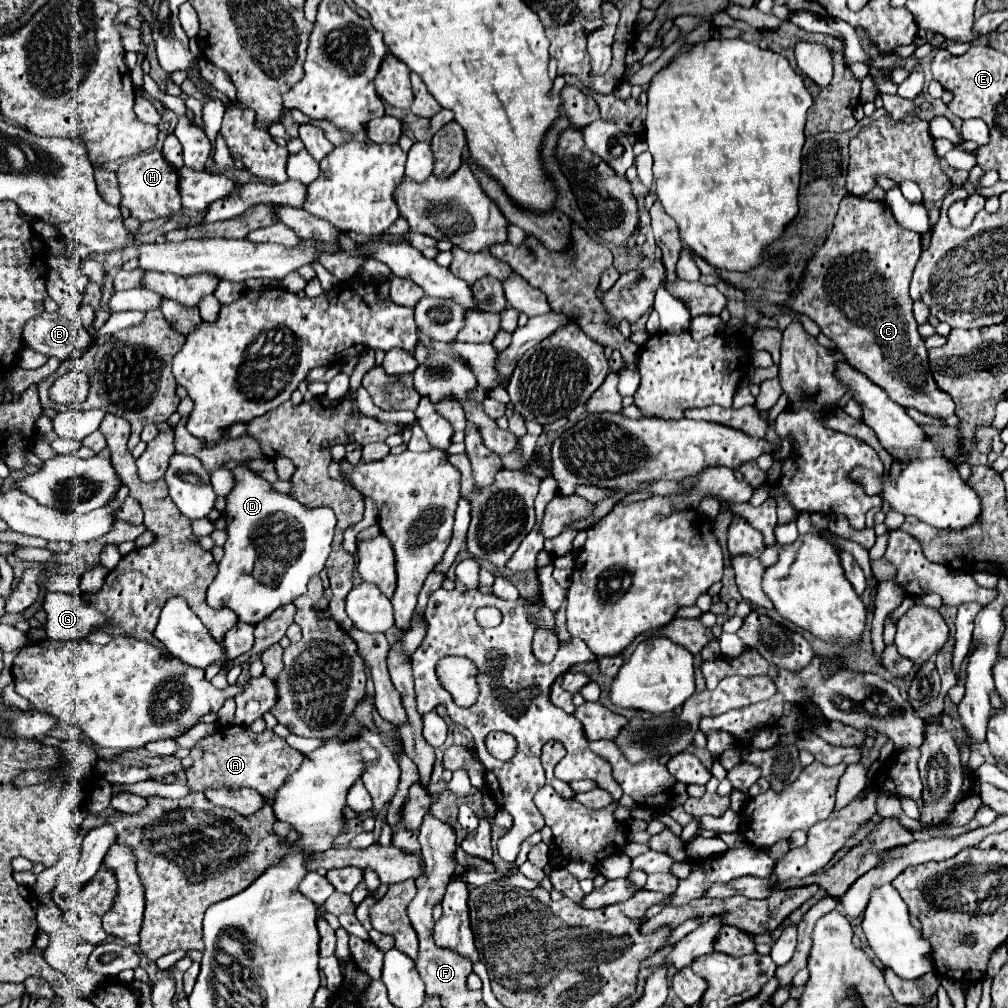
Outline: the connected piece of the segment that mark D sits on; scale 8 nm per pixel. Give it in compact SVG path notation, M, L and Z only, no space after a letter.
M241 460L233 470L235 486L225 498L225 512L223 518L227 522L227 542L225 542L225 554L219 562L219 574L209 586L207 600L209 604L225 604L229 606L241 622L259 624L263 618L273 614L277 608L293 602L295 598L303 596L307 592L309 580L319 574L325 566L325 560L331 552L331 540L333 540L333 528L335 528L335 514L331 508L307 508L301 502L297 502L291 494L277 492L271 482L267 482L263 476L255 474L249 468L251 460Z

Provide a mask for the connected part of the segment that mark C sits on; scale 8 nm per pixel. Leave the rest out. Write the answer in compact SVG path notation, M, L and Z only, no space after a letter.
M845 196L835 216L831 234L809 260L801 290L797 296L787 298L787 306L817 322L821 332L837 344L837 350L845 356L845 360L859 372L867 374L867 378L883 388L893 402L905 408L917 408L929 416L949 418L955 414L955 402L937 386L931 374L925 340L917 330L917 322L911 310L913 300L909 298L909 282L919 254L921 234L901 228L887 204Z

